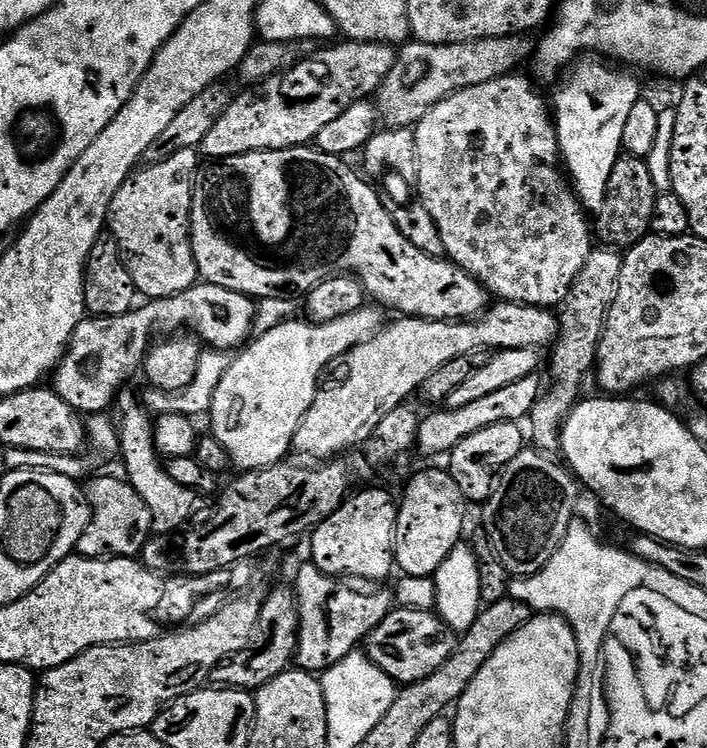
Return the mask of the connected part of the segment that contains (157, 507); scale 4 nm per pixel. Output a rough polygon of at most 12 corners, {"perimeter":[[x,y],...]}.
{"perimeter":[[121,391],[119,455],[150,506],[152,530],[183,529],[205,497],[170,478],[152,441],[153,417]]}

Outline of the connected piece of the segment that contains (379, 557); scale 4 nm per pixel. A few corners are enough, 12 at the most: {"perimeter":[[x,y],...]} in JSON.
{"perimeter":[[349,495],[311,529],[311,563],[327,576],[394,572],[398,500]]}

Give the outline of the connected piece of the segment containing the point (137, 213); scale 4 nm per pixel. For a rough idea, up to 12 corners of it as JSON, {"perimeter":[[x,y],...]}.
{"perimeter":[[197,149],[137,167],[107,227],[137,293],[198,283]]}

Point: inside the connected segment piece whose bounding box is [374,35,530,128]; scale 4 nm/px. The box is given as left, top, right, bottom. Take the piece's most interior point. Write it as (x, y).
(423, 74)

